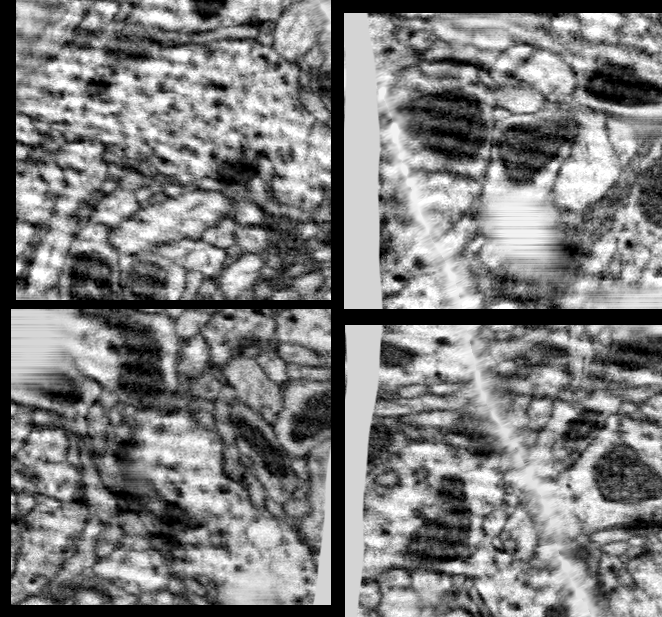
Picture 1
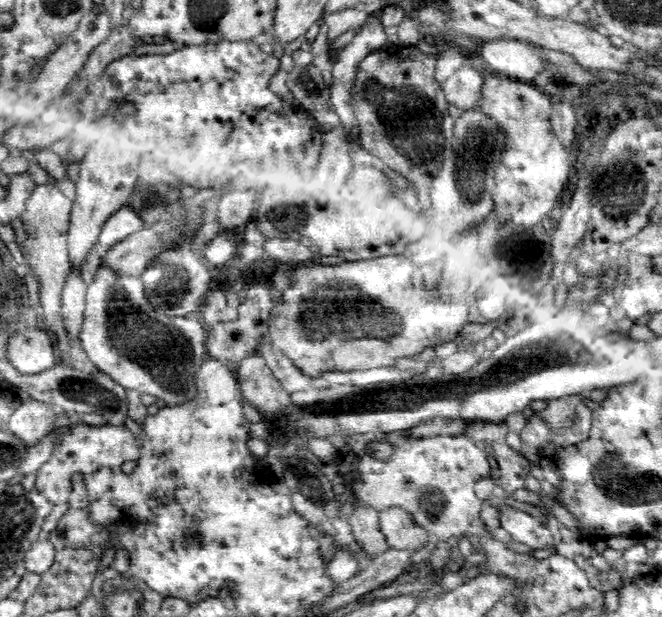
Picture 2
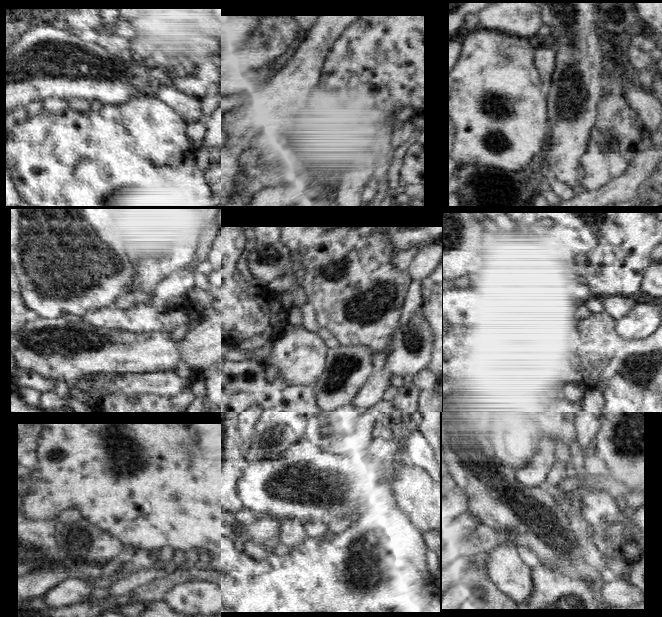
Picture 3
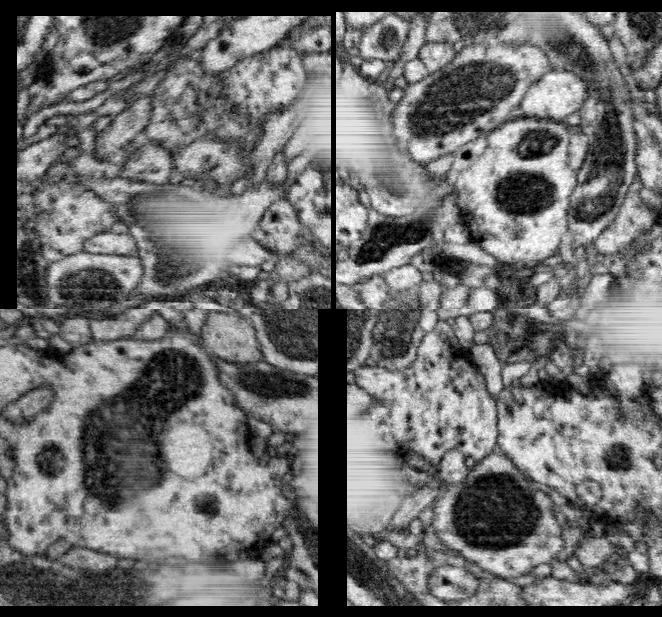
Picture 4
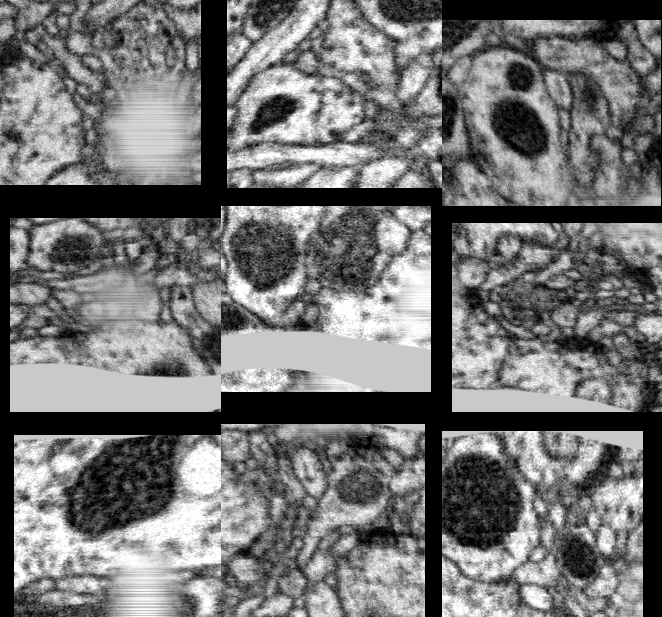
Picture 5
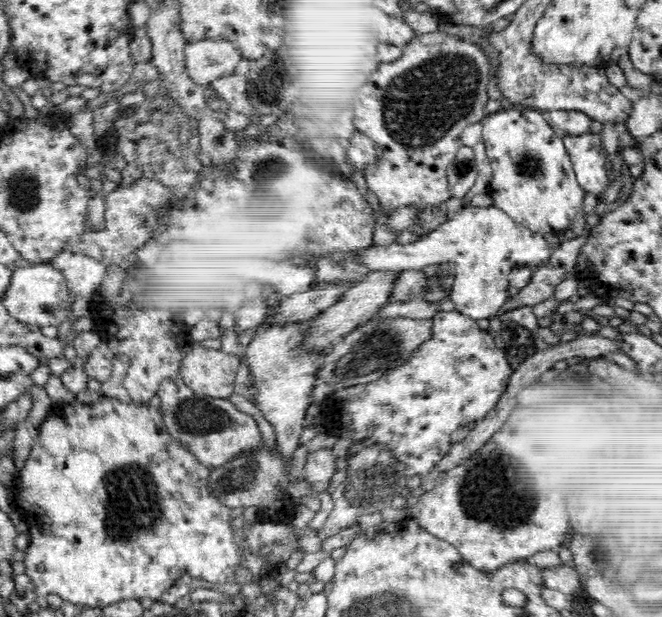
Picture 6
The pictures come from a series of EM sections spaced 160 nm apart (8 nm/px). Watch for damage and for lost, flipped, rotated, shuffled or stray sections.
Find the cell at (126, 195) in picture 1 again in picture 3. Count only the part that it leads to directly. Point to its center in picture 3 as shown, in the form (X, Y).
(269, 201)

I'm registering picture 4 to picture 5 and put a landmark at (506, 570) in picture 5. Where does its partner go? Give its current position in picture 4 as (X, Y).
(531, 571)

